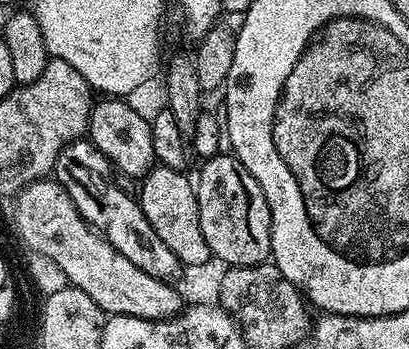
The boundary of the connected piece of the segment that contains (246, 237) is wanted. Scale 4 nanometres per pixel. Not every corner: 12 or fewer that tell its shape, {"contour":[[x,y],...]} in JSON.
{"contour":[[235,155],[194,180],[202,238],[221,265],[265,263],[272,215]]}

